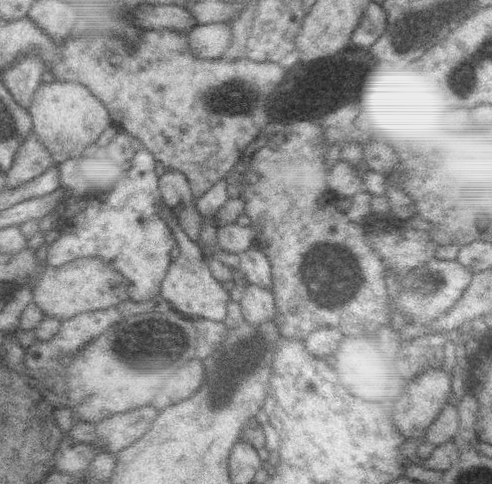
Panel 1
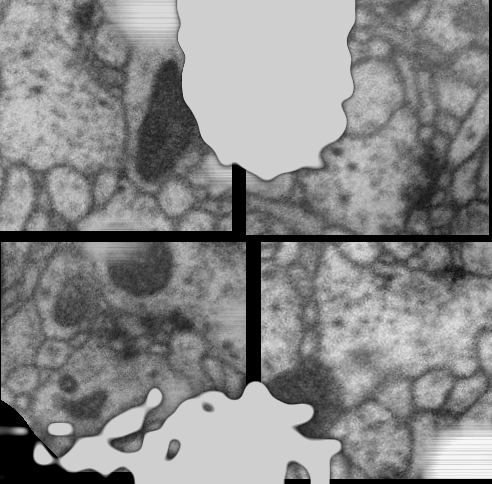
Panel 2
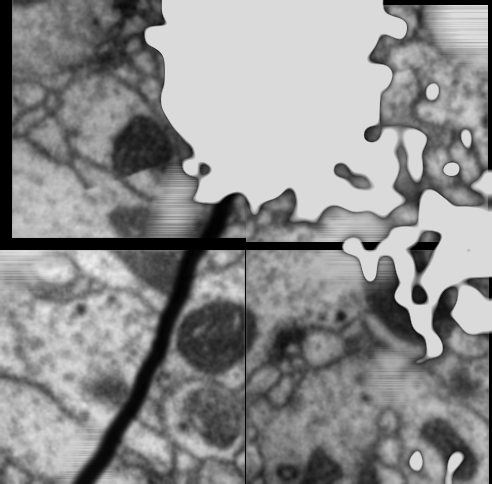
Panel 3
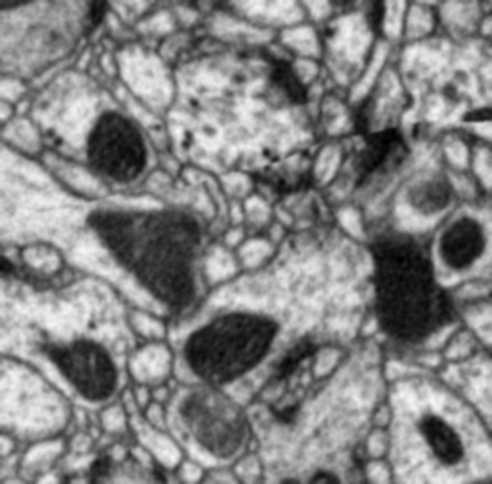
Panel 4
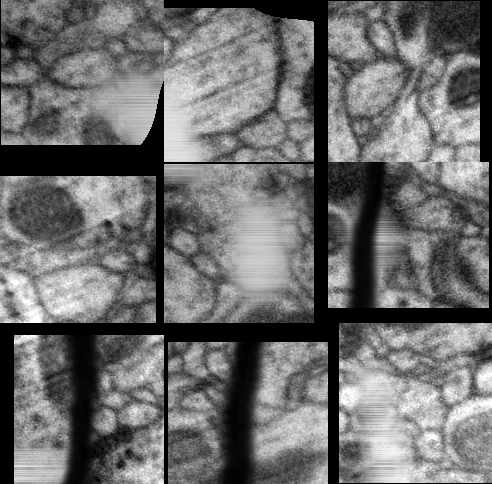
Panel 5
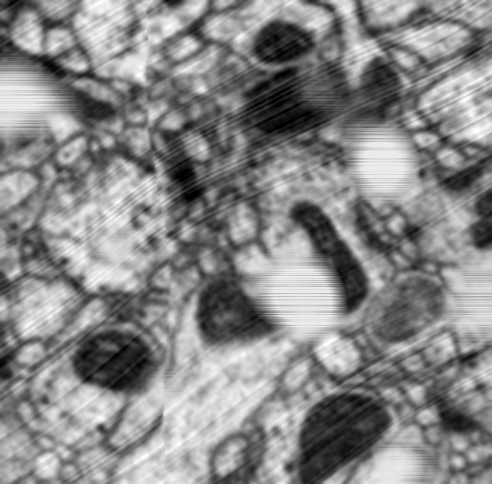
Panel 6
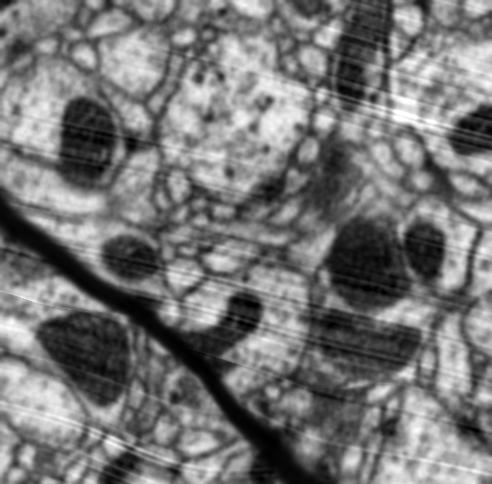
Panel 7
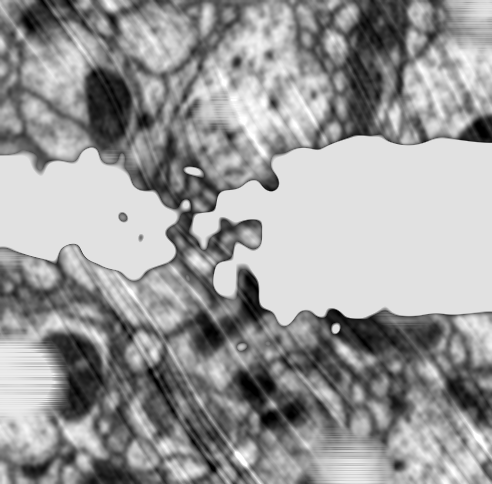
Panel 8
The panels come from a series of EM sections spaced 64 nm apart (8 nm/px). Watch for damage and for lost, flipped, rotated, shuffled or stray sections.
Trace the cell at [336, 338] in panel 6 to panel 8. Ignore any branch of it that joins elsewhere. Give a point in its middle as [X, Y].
[144, 352]

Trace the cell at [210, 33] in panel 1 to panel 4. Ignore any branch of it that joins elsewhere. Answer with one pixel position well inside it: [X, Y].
[458, 153]

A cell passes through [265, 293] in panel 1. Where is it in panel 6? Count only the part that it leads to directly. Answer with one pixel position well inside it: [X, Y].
[250, 262]

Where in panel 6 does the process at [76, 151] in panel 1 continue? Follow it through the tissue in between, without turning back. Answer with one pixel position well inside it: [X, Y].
[63, 123]

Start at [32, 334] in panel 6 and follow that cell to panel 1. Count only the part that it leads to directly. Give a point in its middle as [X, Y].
[83, 283]

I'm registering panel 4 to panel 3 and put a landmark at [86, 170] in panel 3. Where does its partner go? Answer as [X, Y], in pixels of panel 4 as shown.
[63, 168]

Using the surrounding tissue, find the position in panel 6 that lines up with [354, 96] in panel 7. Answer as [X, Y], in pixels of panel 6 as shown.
[115, 111]

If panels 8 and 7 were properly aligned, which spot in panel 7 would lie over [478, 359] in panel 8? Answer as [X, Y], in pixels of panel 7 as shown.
[449, 374]

